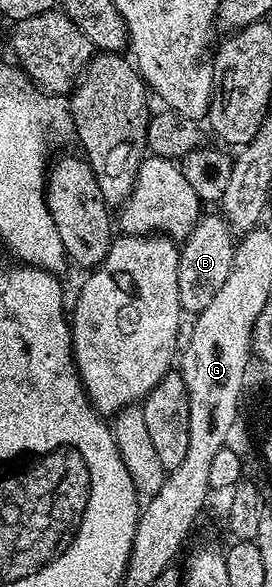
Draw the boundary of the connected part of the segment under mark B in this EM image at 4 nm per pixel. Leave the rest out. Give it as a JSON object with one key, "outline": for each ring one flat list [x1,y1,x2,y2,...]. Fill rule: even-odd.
{"outline":[[205,214,197,221,187,239,183,240,178,261,178,297,185,312,199,313,210,305,218,289,222,289,222,284,226,282,230,265,234,265,236,245,237,240,228,228,228,222,219,214]]}

